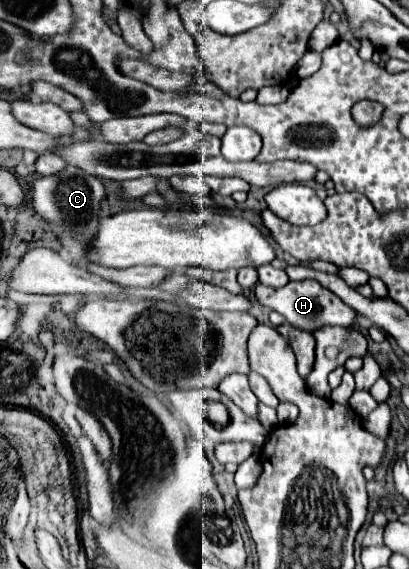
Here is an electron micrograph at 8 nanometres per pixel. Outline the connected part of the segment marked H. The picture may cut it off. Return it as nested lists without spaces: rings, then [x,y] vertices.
[[[304,279],[304,281],[288,281],[284,287],[266,287],[262,283],[258,283],[254,287],[256,293],[256,301],[260,305],[266,305],[270,309],[274,309],[276,313],[280,313],[288,325],[300,329],[300,331],[308,331],[314,333],[320,327],[326,325],[340,325],[340,327],[352,327],[358,311],[344,305],[344,301],[340,301],[338,295],[334,295],[332,291],[328,291],[326,287],[322,287],[320,283],[316,283],[314,279]]]

